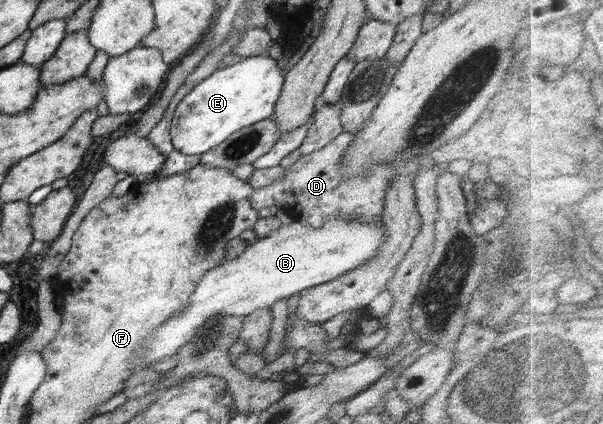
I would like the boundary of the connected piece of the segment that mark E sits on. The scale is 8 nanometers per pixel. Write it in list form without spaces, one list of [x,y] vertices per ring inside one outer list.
[[[268,53],[251,56],[217,68],[178,103],[171,118],[170,134],[174,149],[185,155],[202,155],[223,143],[232,133],[262,119],[273,117],[285,70]]]

